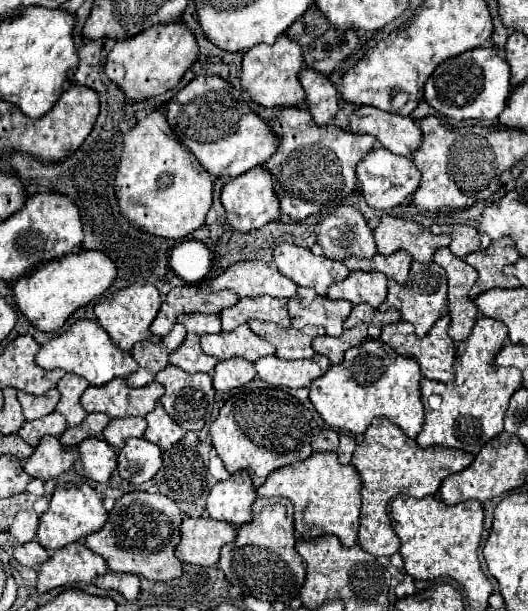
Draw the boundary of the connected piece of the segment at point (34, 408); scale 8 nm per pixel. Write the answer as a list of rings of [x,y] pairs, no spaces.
[[[51,388],[43,396],[33,396],[33,394],[27,394],[23,390],[17,392],[17,398],[21,402],[21,408],[23,408],[23,414],[27,420],[37,420],[37,418],[43,418],[43,416],[55,412],[59,396],[61,394],[57,388]]]

